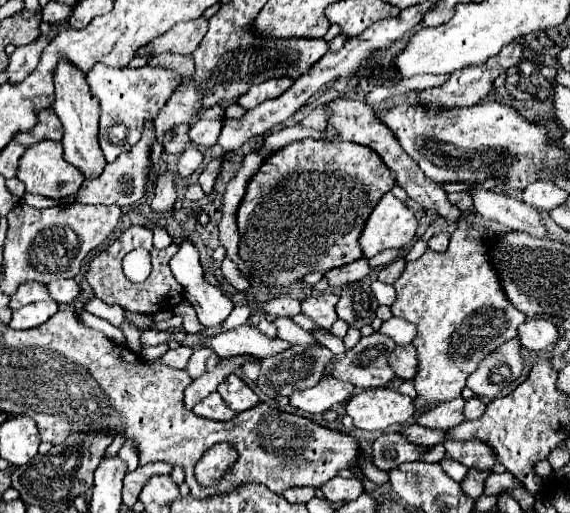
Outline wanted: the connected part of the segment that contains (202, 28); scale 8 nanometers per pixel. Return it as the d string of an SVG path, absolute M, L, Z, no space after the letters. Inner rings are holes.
M198 17L194 21L186 21L186 23L178 23L174 29L170 29L168 33L164 33L162 37L156 39L154 45L140 49L138 53L162 53L162 51L170 51L170 53L192 53L196 49L196 45L202 41L202 37L206 35L208 29L208 19L206 17Z

